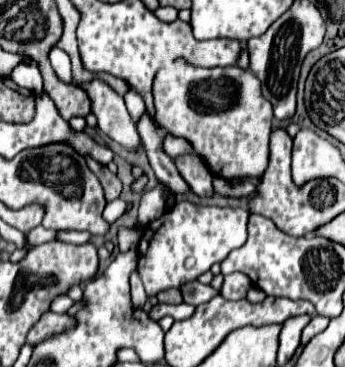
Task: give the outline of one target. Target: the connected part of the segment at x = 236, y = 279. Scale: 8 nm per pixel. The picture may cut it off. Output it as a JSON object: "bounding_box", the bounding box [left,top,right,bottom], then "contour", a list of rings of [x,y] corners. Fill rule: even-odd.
{"bounding_box":[221,272,251,302],"contour":[[[233,272],[229,276],[225,276],[225,284],[221,288],[221,296],[235,302],[235,300],[243,300],[247,298],[247,292],[251,290],[251,282],[249,278],[245,278],[245,274],[239,274],[239,272]]]}

